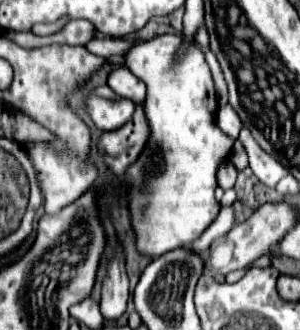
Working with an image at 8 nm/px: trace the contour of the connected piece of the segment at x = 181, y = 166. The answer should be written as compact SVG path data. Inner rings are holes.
M162 35L134 45L124 55L124 65L148 87L144 109L152 133L138 161L130 165L130 169L126 171L124 181L126 181L126 193L130 197L128 209L130 209L132 227L138 237L138 251L148 253L152 257L164 255L178 247L188 247L216 219L220 211L220 205L214 199L214 189L218 187L216 171L218 165L230 155L230 149L234 145L232 139L226 137L216 127L218 97L214 91L212 73L204 59L204 53L200 51L198 45L192 45L180 59L176 59L174 55L180 49L180 43L182 43L180 35Z

